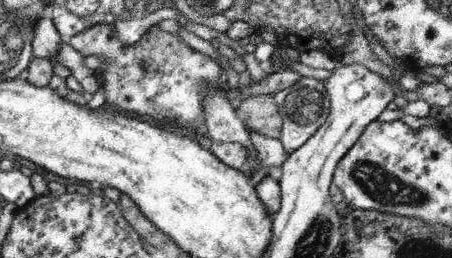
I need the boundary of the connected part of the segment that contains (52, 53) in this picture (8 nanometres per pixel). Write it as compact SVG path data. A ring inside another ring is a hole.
M47 16L37 20L36 34L32 42L33 55L49 59L54 66L54 74L67 79L71 75L71 70L57 62L57 52L61 44L63 44L63 39L55 29L52 20Z

